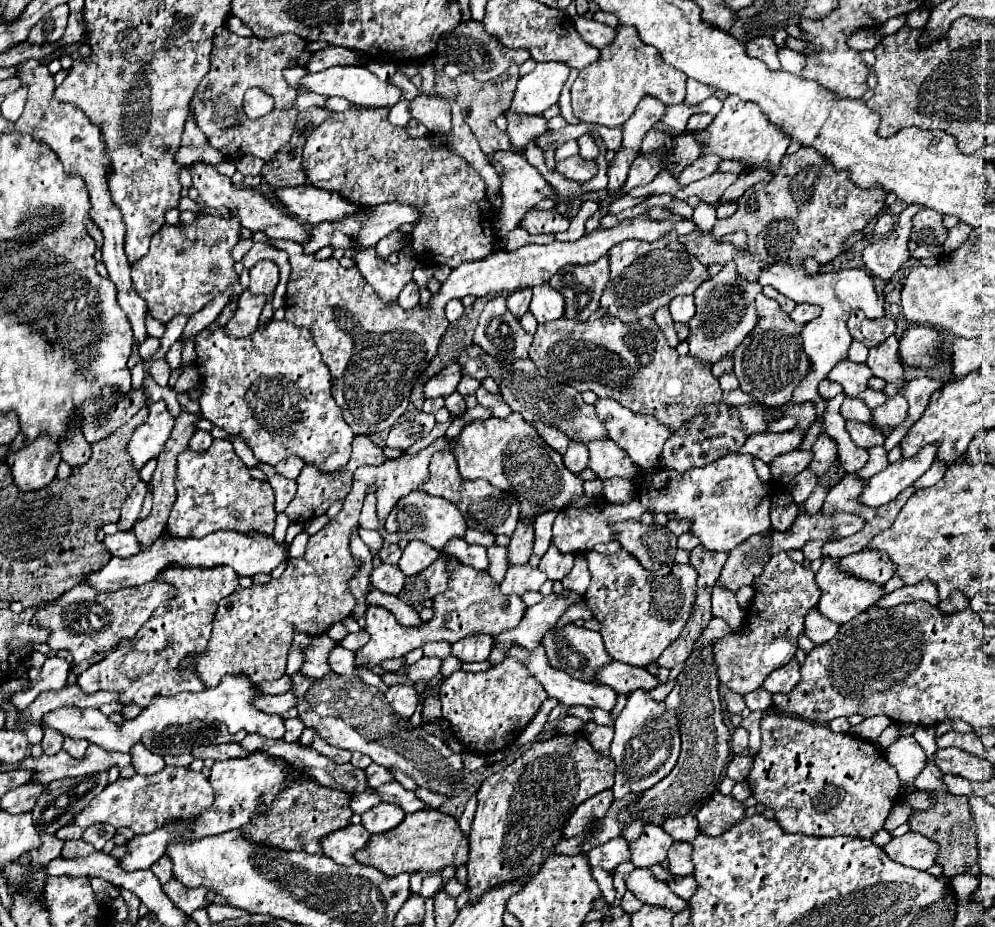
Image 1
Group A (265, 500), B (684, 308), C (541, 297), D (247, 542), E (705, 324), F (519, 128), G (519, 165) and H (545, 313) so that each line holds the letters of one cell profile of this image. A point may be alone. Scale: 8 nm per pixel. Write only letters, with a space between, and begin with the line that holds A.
A
B
C H
D
E
F
G

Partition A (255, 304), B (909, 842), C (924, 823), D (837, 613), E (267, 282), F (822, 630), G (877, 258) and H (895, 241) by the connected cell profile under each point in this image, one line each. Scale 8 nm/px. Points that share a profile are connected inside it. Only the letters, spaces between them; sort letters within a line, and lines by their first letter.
A
B
C
D
E
F
G H

